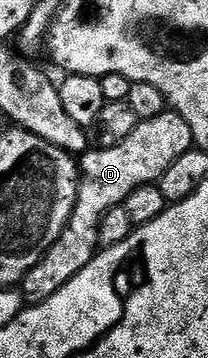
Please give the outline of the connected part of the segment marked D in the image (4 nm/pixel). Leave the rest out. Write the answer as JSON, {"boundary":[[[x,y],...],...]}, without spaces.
{"boundary":[[[169,110],[158,114],[158,118],[142,120],[134,134],[130,134],[130,138],[126,138],[126,142],[119,146],[110,150],[92,148],[83,153],[78,160],[80,189],[76,195],[76,205],[70,214],[70,222],[62,230],[54,246],[46,250],[38,266],[31,268],[19,285],[18,291],[23,296],[25,305],[41,304],[54,298],[54,294],[58,294],[58,290],[62,290],[62,286],[66,286],[70,278],[82,274],[82,270],[90,266],[100,248],[98,230],[105,214],[112,208],[121,207],[124,199],[134,194],[134,190],[159,182],[162,174],[166,174],[170,166],[174,166],[177,158],[192,147],[192,135],[190,126],[186,126],[186,118]]]}

